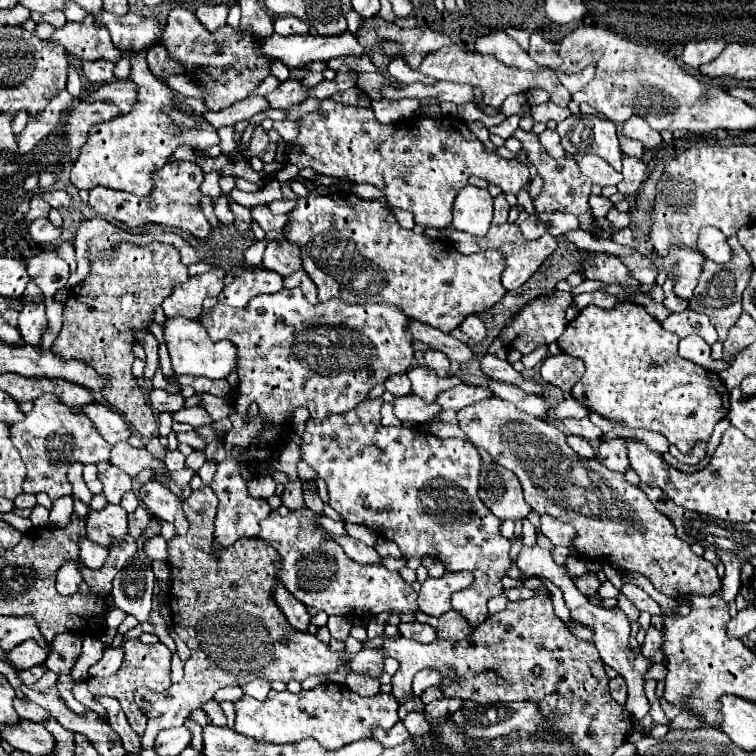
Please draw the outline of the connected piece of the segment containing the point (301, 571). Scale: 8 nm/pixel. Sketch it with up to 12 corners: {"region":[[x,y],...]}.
{"region":[[281,506],[259,538],[283,586],[335,616],[419,610],[399,572],[353,562],[309,508]]}

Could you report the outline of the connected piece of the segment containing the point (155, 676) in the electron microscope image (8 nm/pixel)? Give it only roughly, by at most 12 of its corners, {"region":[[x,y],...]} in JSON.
{"region":[[123,644],[125,658],[109,678],[109,696],[121,702],[141,736],[147,718],[135,704],[141,686],[171,686],[171,650],[165,644]]}

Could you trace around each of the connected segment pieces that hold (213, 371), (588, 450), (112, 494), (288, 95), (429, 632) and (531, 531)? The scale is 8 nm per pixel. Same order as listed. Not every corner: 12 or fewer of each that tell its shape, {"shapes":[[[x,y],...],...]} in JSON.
{"shapes":[[[163,322],[175,374],[227,378],[237,366],[229,340],[201,322]],[[569,436],[569,444],[581,458],[595,458],[587,440]],[[115,466],[99,472],[109,504],[131,490],[131,476]],[[299,80],[265,94],[269,108],[289,108],[307,98]],[[419,622],[399,624],[405,638],[433,642],[437,632]],[[523,520],[523,546],[535,546],[537,534],[529,520]]]}

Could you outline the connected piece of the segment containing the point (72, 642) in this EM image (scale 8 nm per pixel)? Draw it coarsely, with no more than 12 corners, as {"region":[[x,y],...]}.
{"region":[[59,634],[45,666],[69,674],[81,654],[79,634]]}

